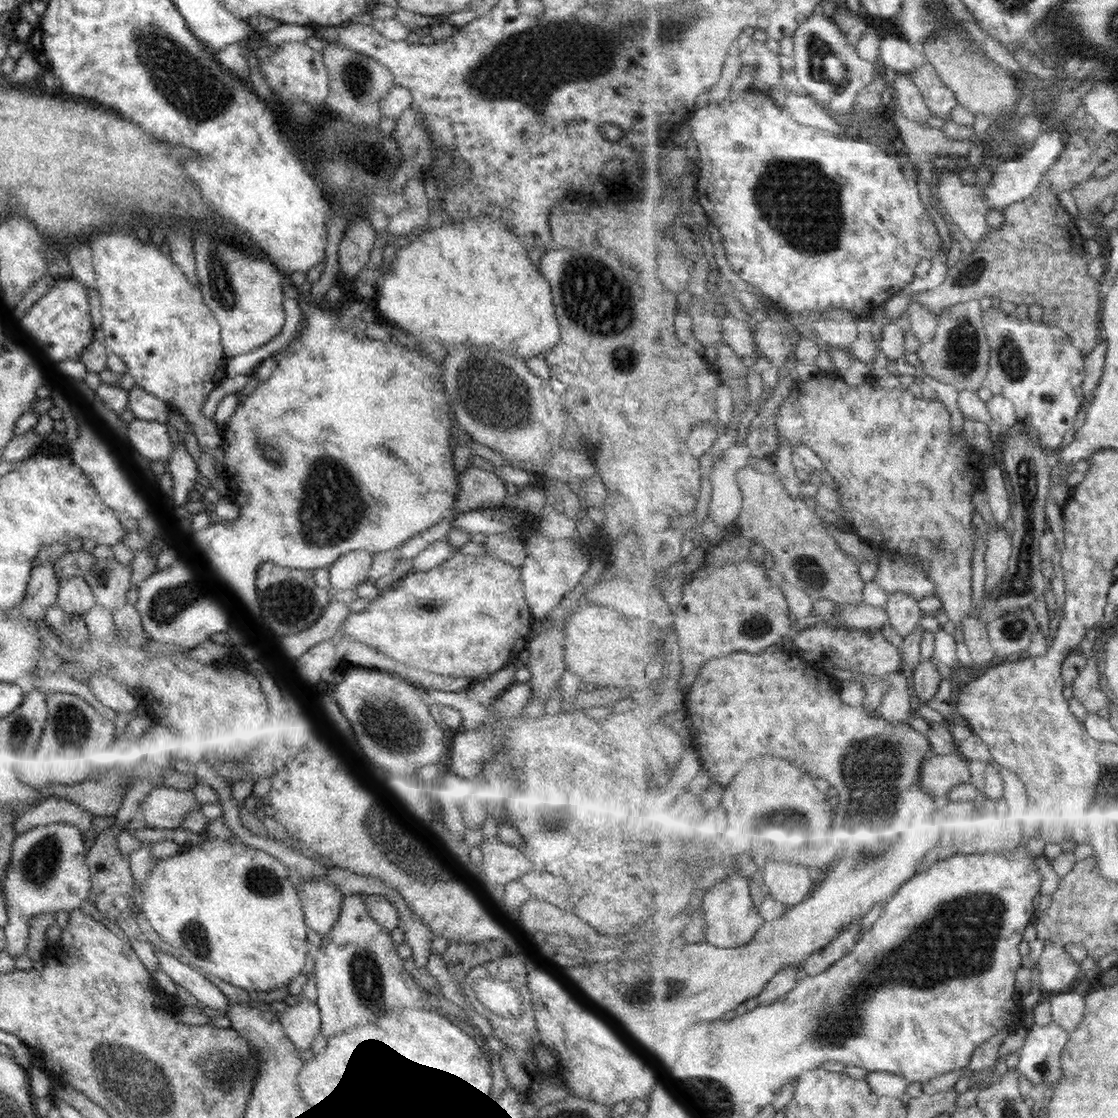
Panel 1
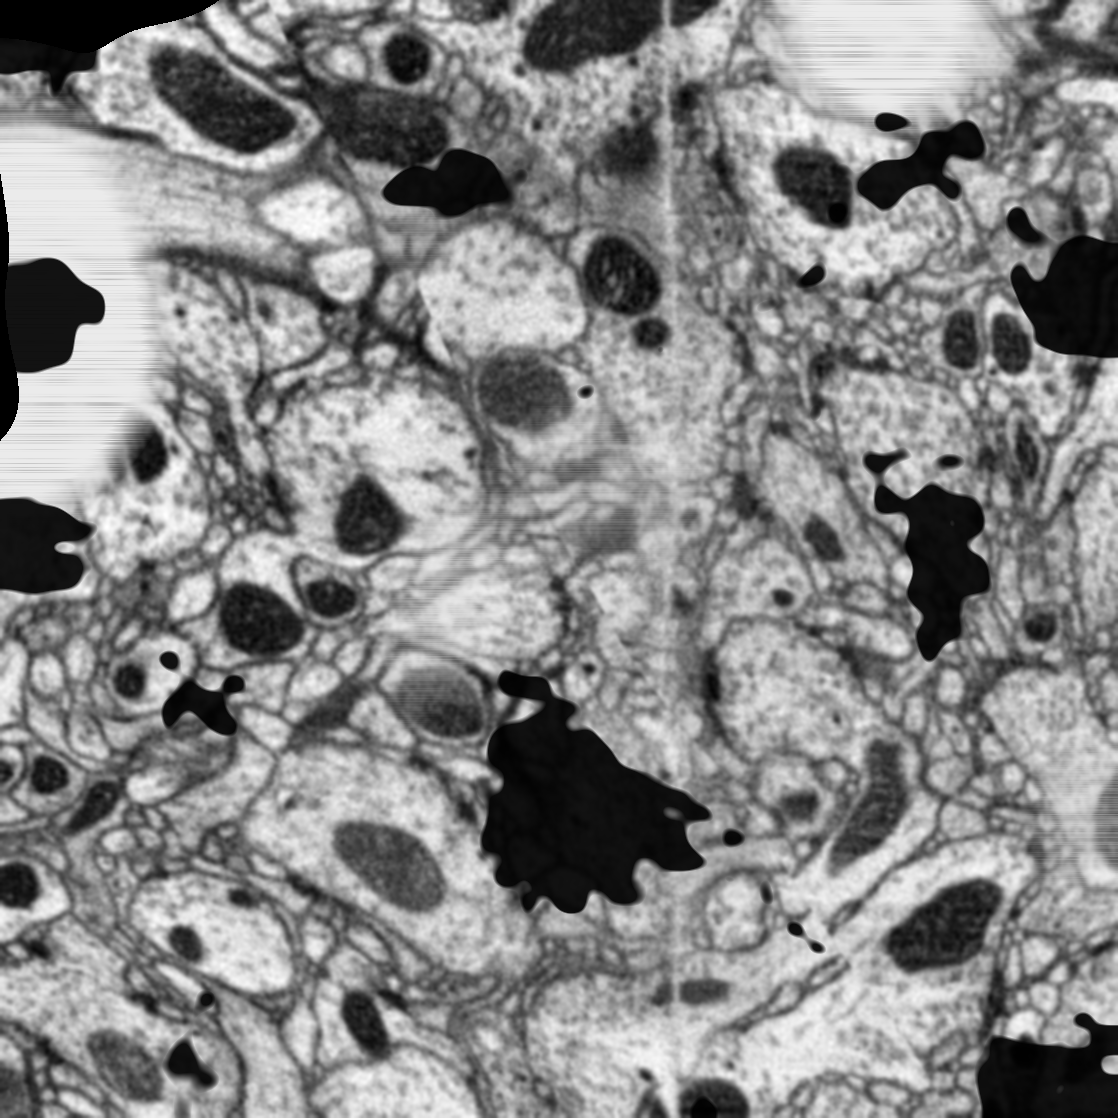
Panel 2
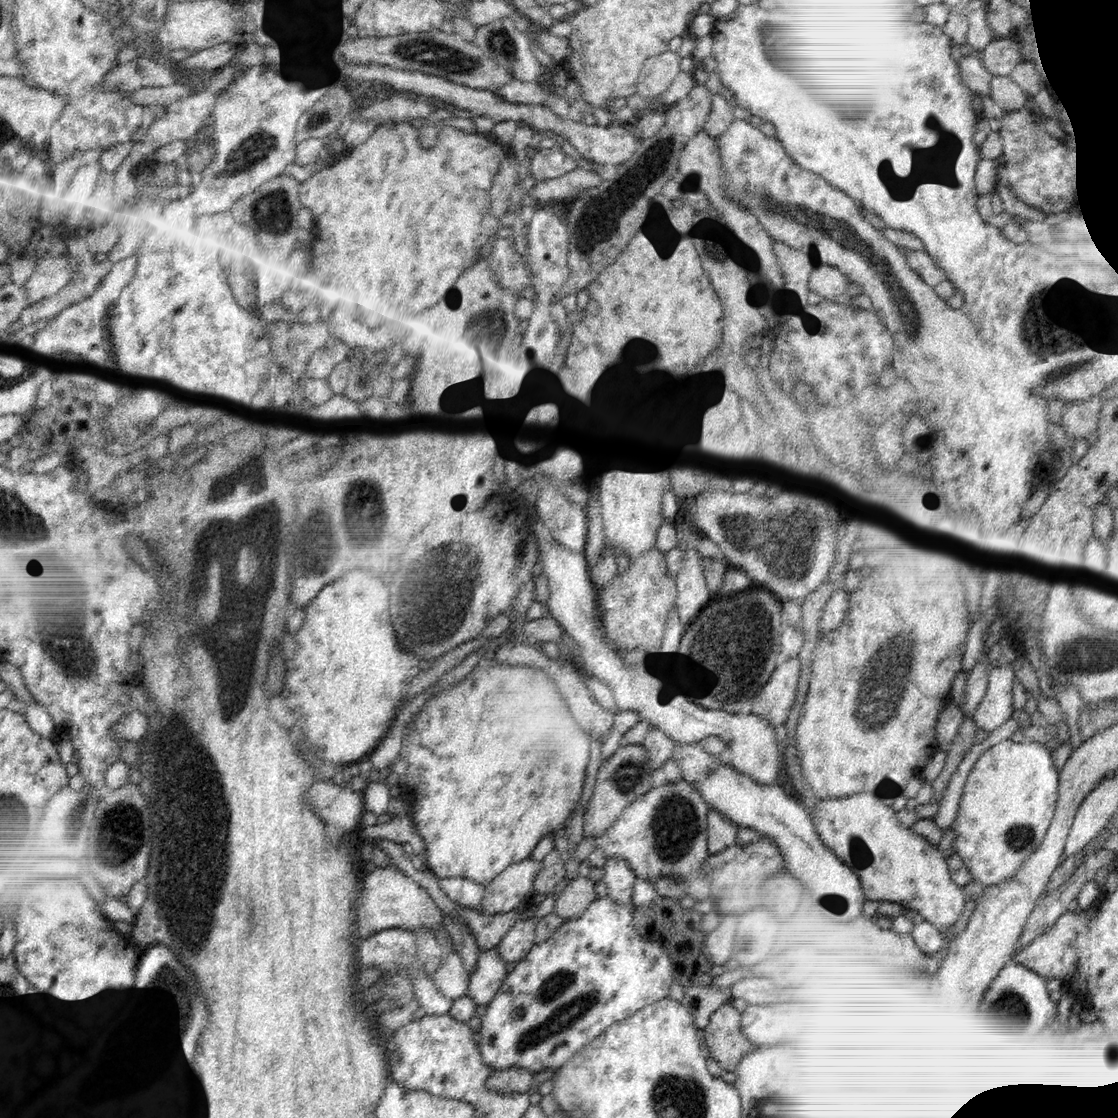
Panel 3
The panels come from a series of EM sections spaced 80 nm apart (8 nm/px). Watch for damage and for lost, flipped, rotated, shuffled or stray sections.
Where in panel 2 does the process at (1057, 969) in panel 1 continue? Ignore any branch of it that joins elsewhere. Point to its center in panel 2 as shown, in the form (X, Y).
(1040, 953)

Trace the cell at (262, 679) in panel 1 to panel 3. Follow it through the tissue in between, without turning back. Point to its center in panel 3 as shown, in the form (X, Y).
(894, 863)

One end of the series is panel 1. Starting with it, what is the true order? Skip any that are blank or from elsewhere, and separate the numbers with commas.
1, 2, 3

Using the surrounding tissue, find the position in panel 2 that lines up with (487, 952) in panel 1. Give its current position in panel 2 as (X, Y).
(476, 992)

